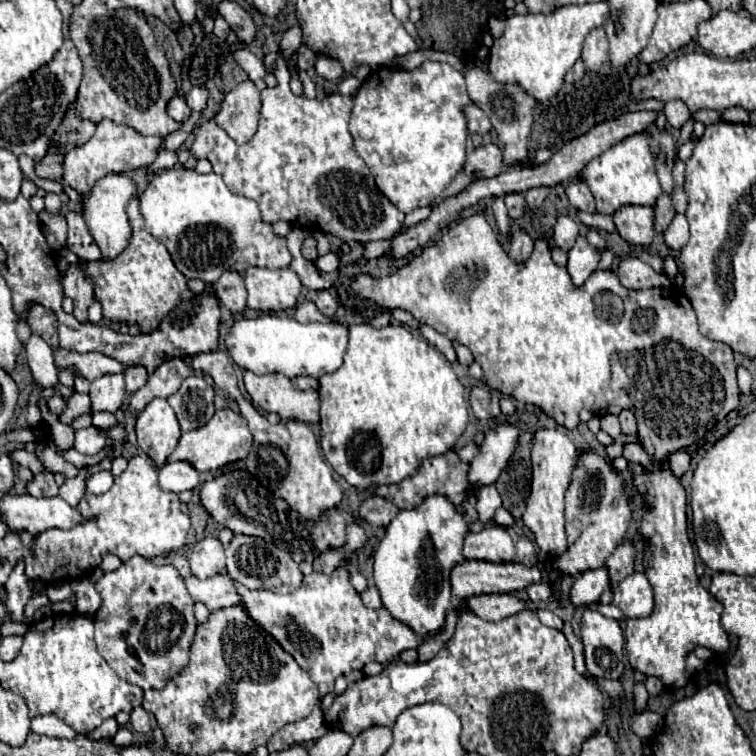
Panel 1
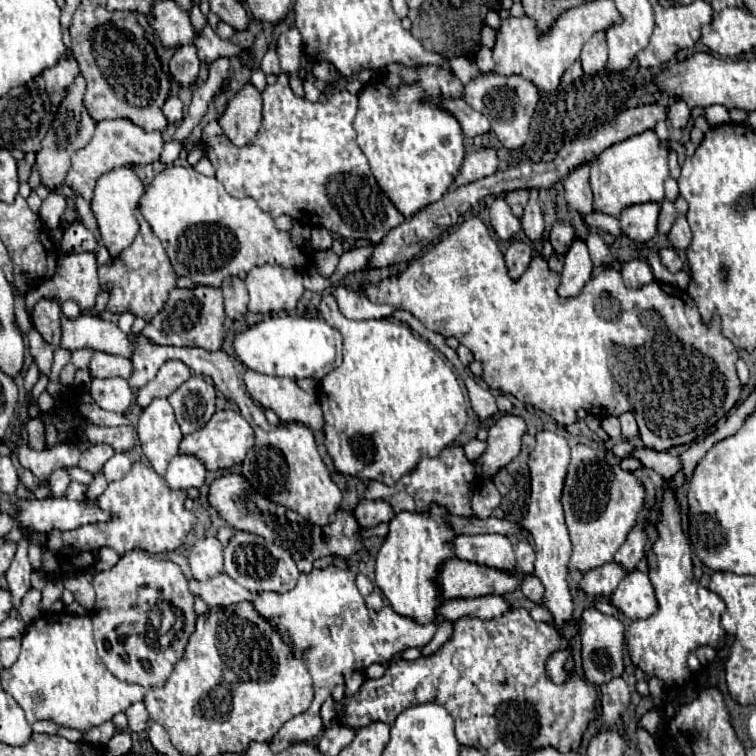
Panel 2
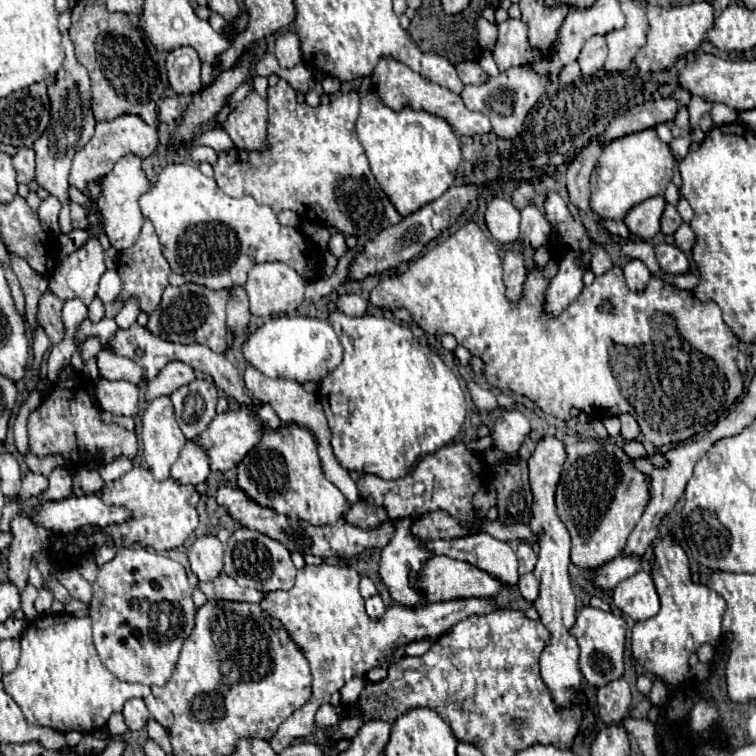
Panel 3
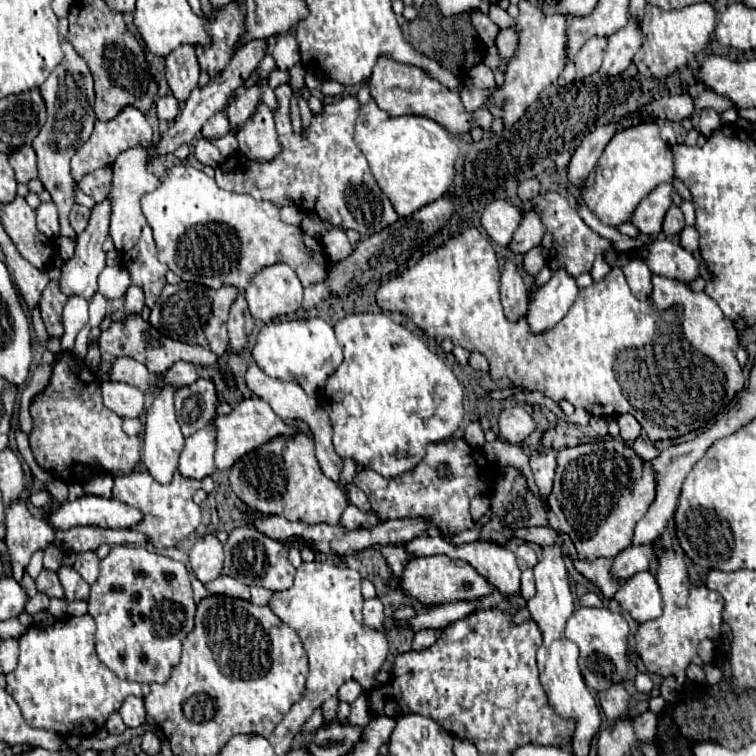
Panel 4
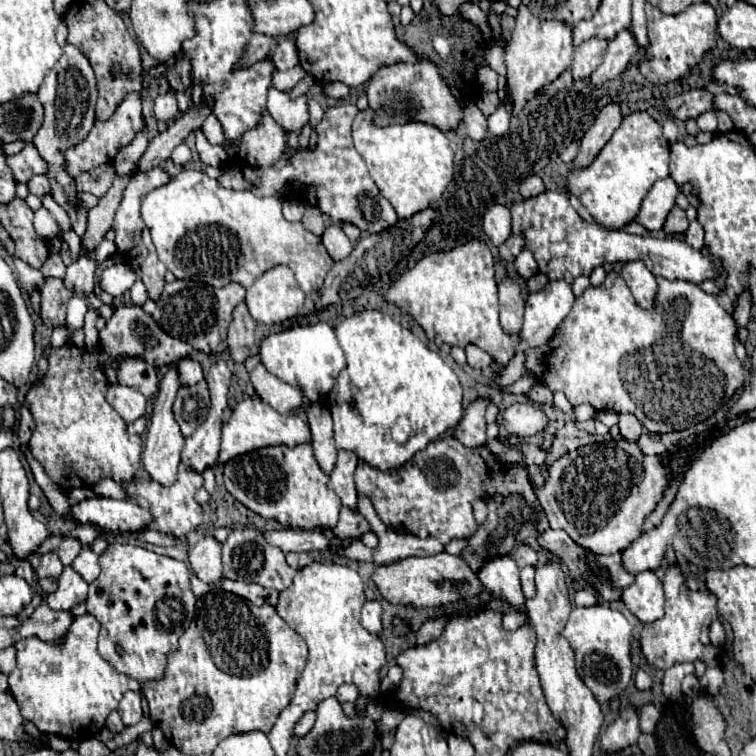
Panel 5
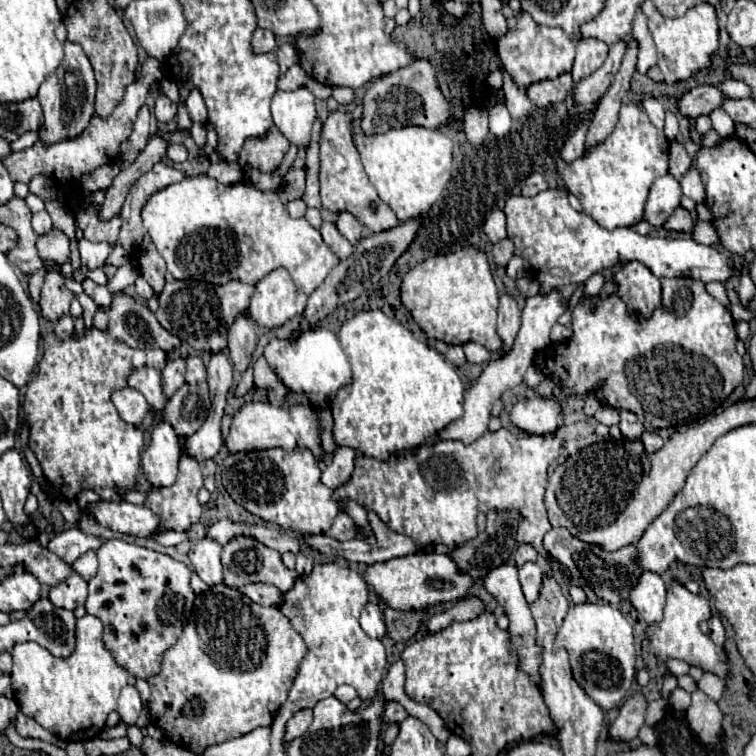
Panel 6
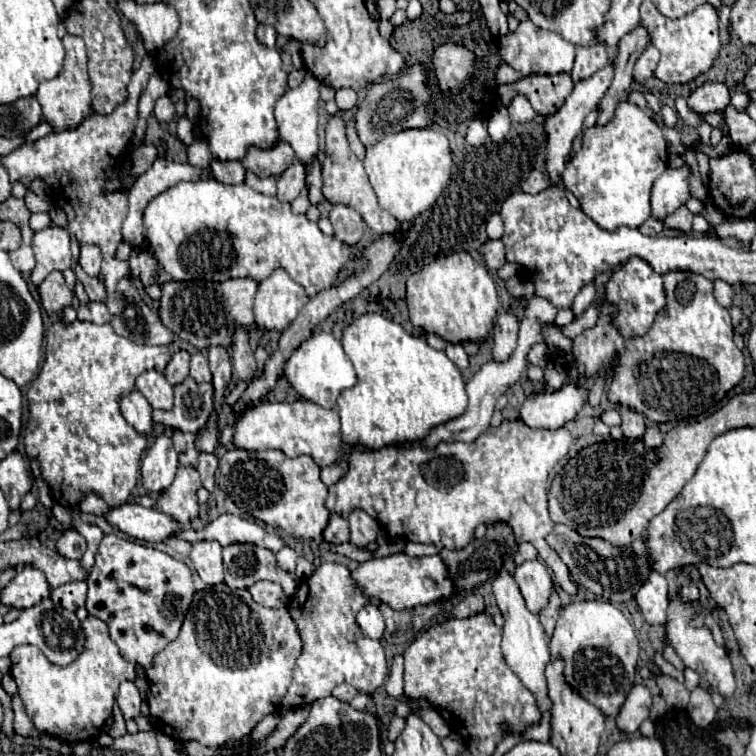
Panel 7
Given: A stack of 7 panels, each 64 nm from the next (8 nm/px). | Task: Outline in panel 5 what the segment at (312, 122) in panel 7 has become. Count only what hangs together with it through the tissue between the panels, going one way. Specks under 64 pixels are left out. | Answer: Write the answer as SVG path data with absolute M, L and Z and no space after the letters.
M272 87L272 92L268 94L268 112L274 122L284 128L284 132L300 134L310 120L308 96L302 94L298 98L292 98L290 94Z

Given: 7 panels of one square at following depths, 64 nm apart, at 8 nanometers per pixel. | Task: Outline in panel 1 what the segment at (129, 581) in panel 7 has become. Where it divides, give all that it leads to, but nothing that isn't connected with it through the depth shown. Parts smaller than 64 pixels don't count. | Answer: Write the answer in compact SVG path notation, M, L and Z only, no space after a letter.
M132 556L114 572L106 572L96 584L102 598L94 614L96 644L108 666L142 690L164 688L164 684L188 664L192 636L196 632L194 600L182 576L170 564L156 566L142 556Z

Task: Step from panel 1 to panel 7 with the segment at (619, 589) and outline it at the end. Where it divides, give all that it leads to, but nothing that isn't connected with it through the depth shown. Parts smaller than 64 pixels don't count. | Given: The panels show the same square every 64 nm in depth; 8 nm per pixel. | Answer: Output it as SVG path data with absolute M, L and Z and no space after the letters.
M652 572L648 584L644 584L636 592L636 602L642 610L642 616L652 626L662 626L666 622L666 608L668 608L668 582L662 574Z

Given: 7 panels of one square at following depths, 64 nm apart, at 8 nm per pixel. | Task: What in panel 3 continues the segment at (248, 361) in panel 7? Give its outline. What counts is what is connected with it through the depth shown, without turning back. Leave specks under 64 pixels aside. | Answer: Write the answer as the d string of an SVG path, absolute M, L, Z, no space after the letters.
M232 288L232 296L228 300L228 328L234 336L240 336L248 330L250 310L248 310L248 296L244 288Z

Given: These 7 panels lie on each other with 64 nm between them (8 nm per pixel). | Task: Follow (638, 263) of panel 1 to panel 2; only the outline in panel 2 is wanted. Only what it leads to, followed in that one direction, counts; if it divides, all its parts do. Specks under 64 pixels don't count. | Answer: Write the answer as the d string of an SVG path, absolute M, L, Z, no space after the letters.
M630 260L622 266L622 276L624 276L624 284L628 288L642 288L644 284L652 282L652 270L648 268L648 264L644 260Z

